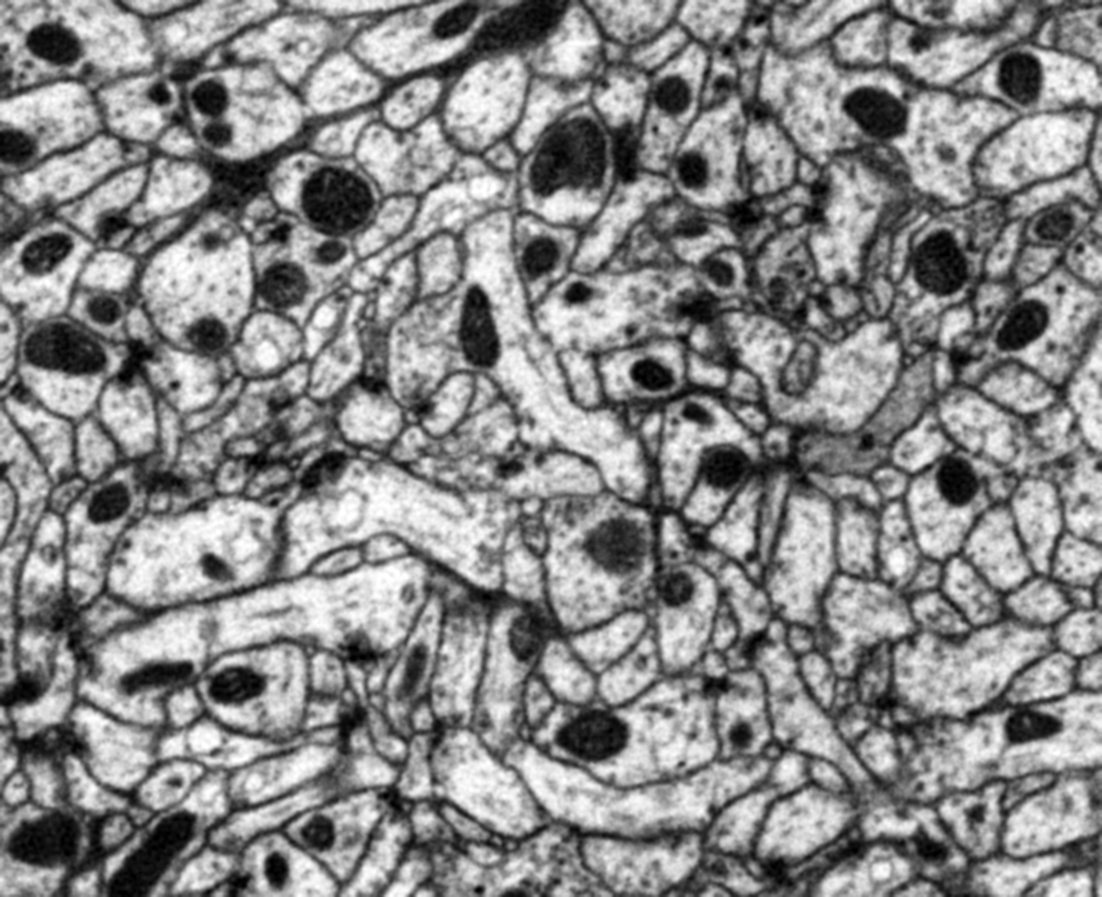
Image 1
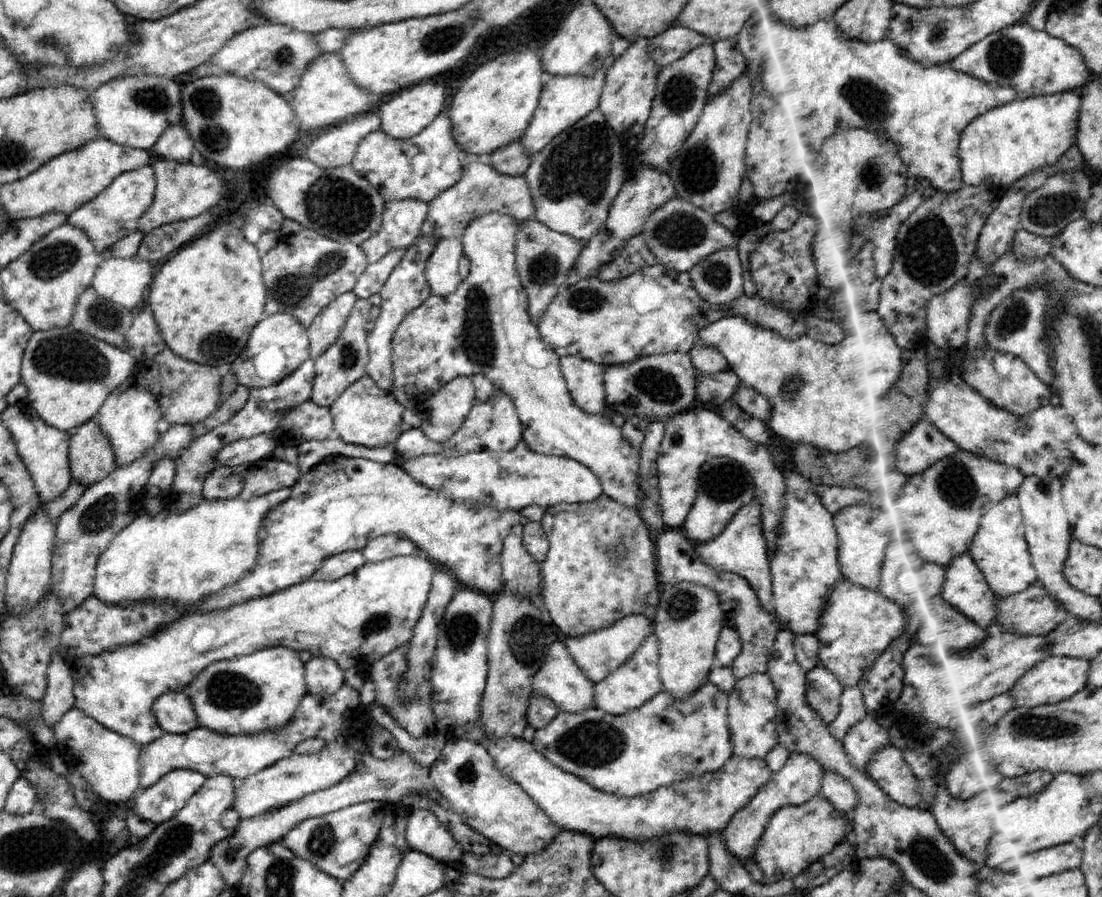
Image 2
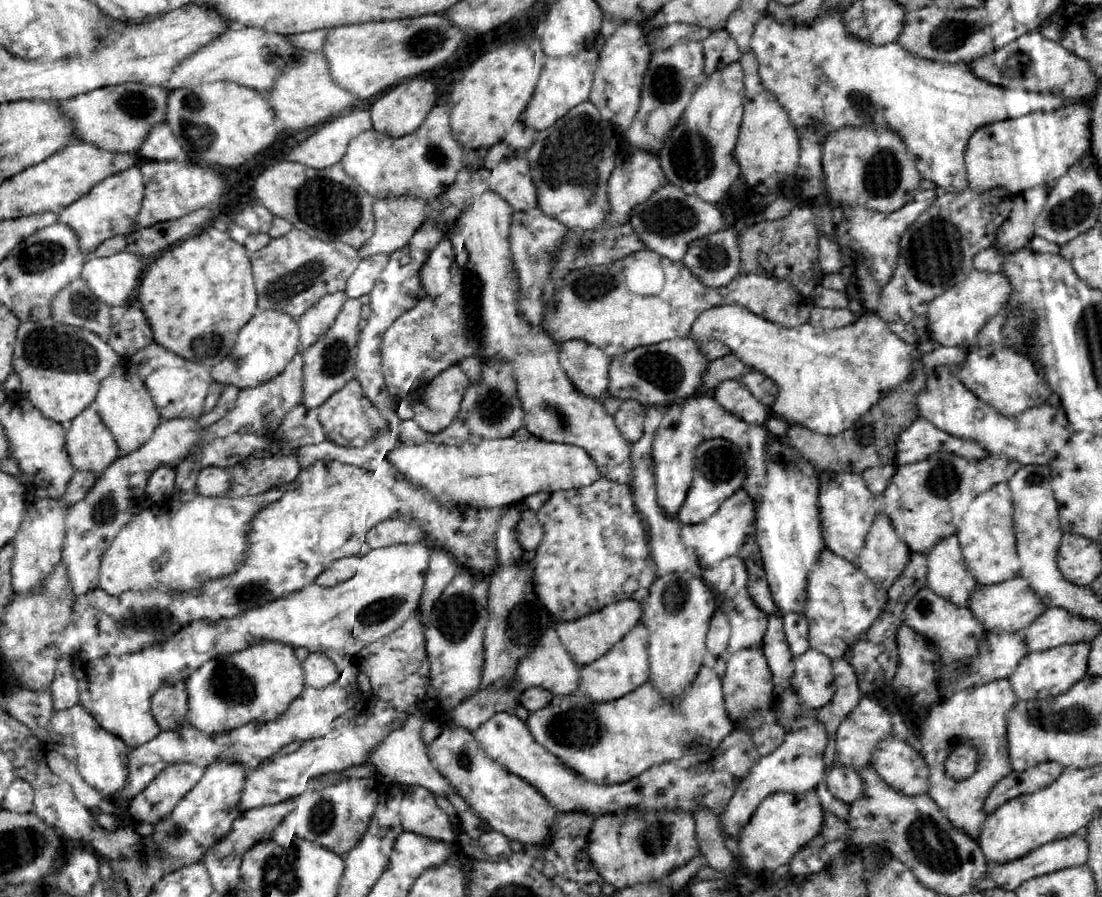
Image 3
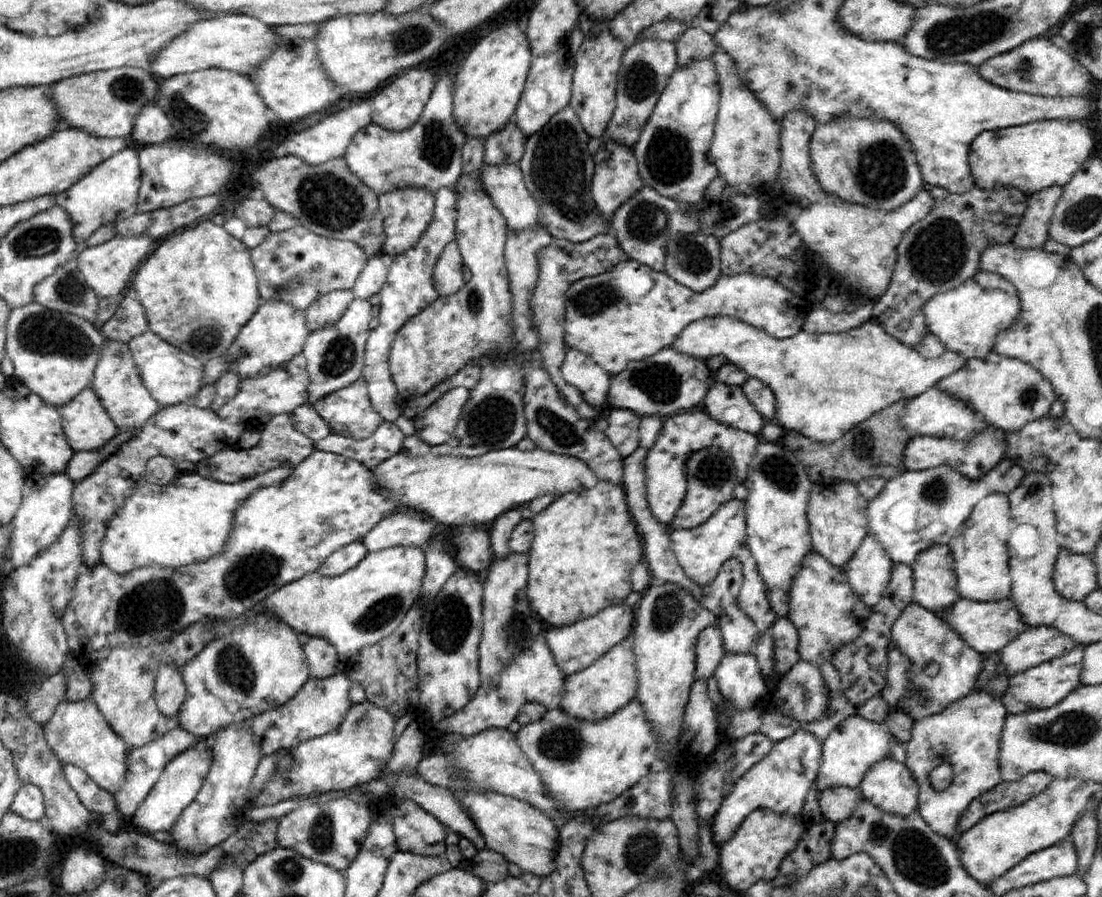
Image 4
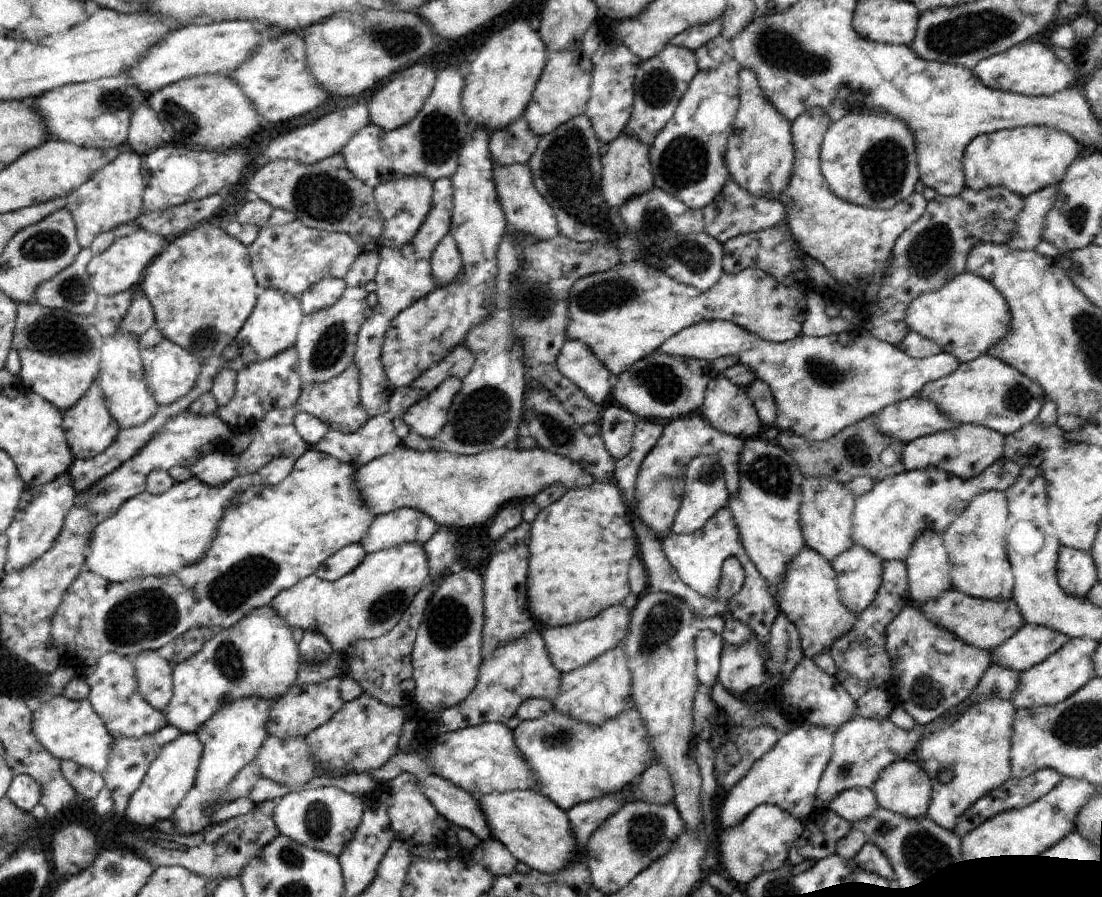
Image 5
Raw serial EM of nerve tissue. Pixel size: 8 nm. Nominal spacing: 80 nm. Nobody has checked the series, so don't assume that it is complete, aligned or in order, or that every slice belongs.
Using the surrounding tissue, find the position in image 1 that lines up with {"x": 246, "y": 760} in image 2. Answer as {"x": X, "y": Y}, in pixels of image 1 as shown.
{"x": 246, "y": 750}

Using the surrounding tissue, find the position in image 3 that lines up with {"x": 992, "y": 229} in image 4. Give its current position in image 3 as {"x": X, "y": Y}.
{"x": 984, "y": 226}

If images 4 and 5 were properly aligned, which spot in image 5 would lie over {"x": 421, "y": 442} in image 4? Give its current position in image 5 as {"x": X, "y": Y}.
{"x": 416, "y": 437}

